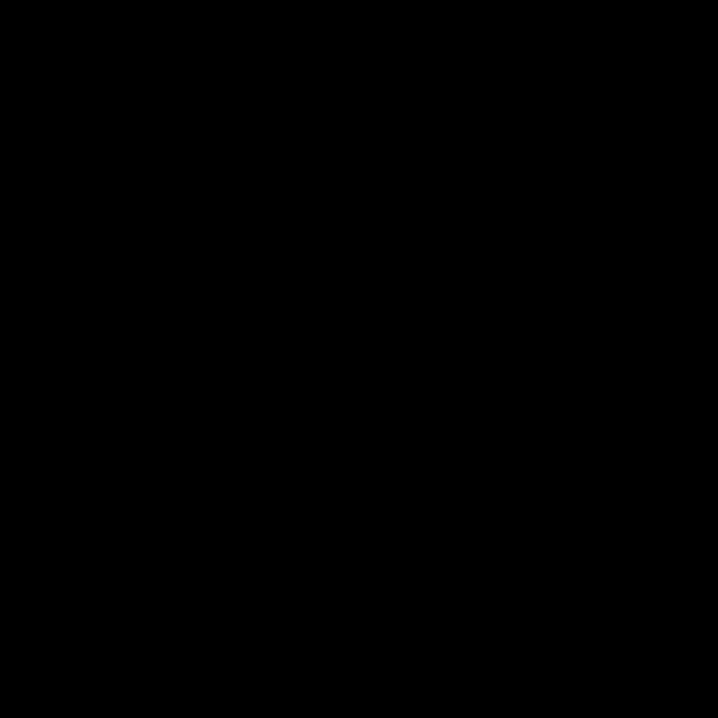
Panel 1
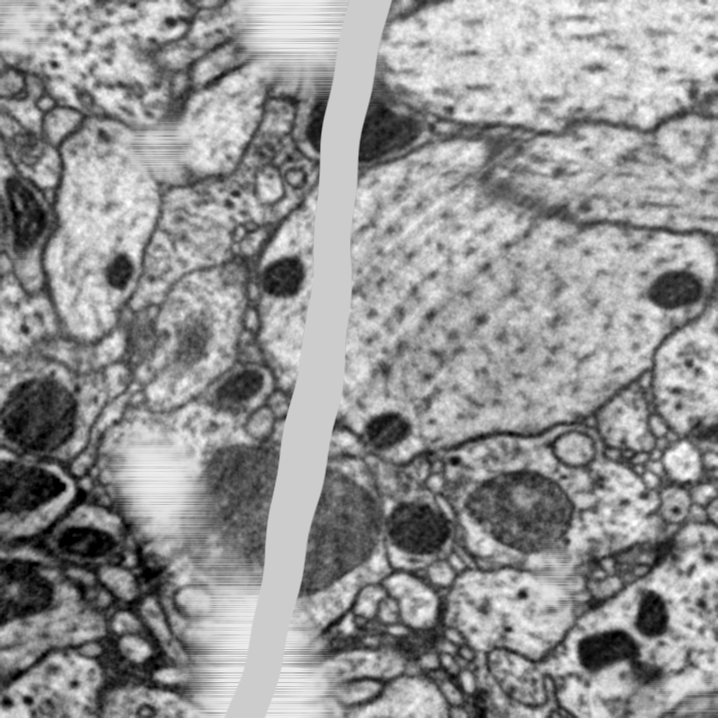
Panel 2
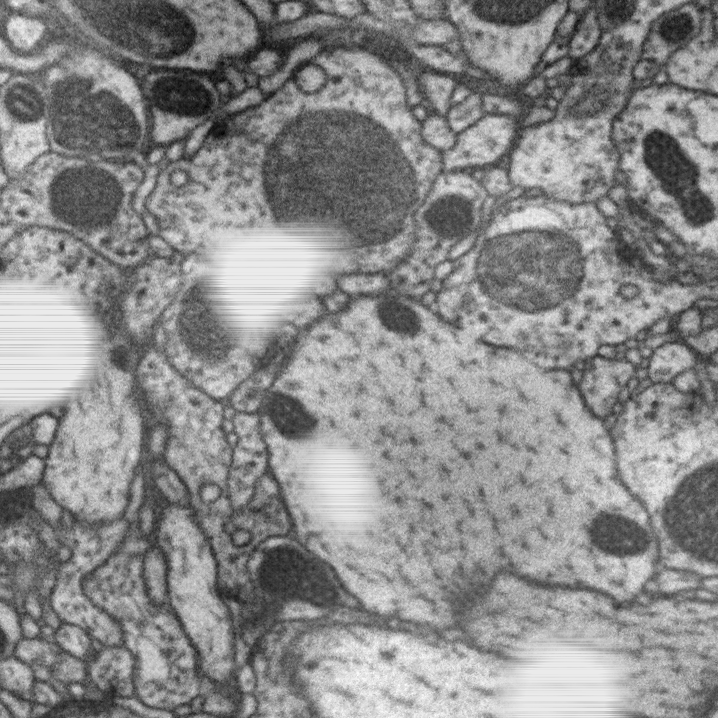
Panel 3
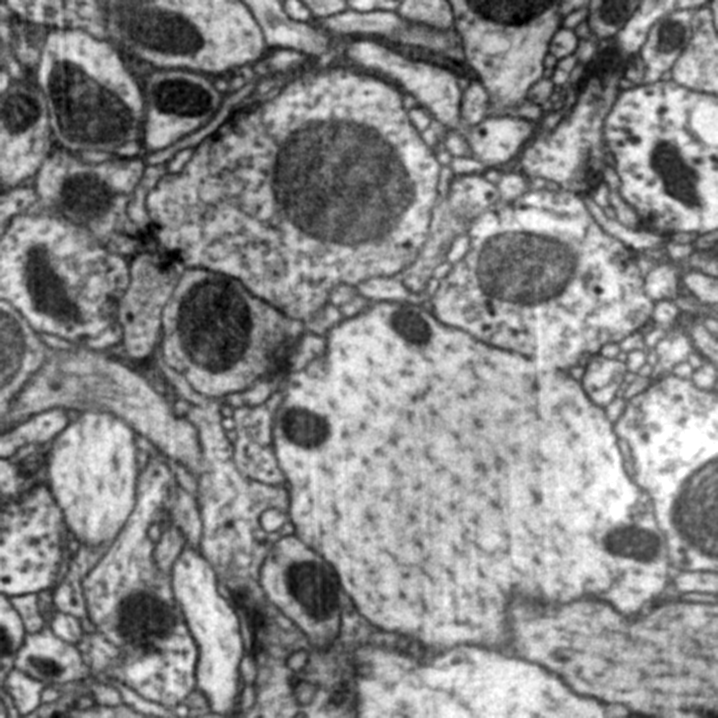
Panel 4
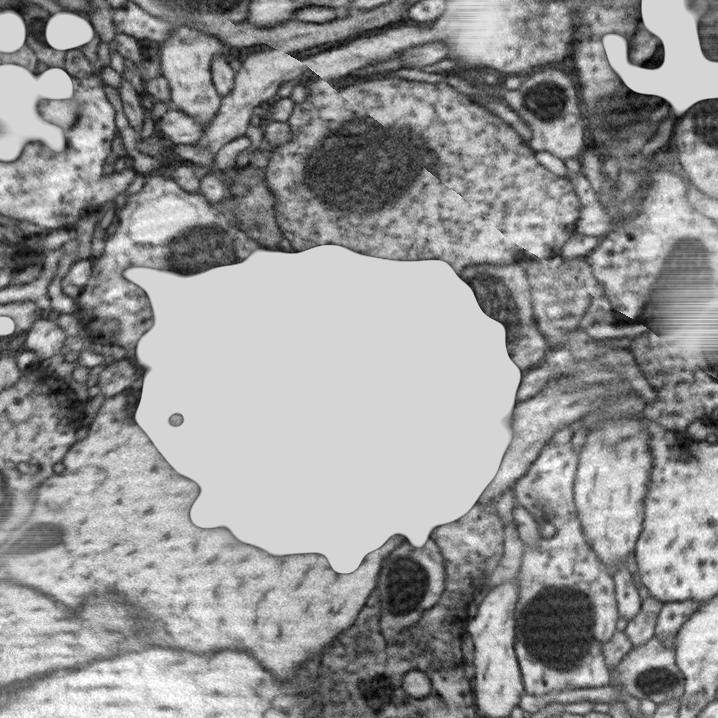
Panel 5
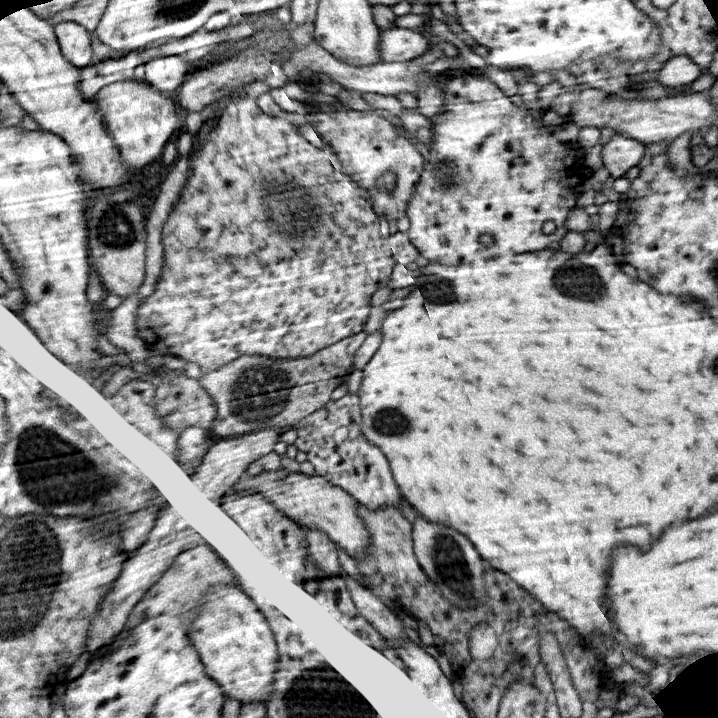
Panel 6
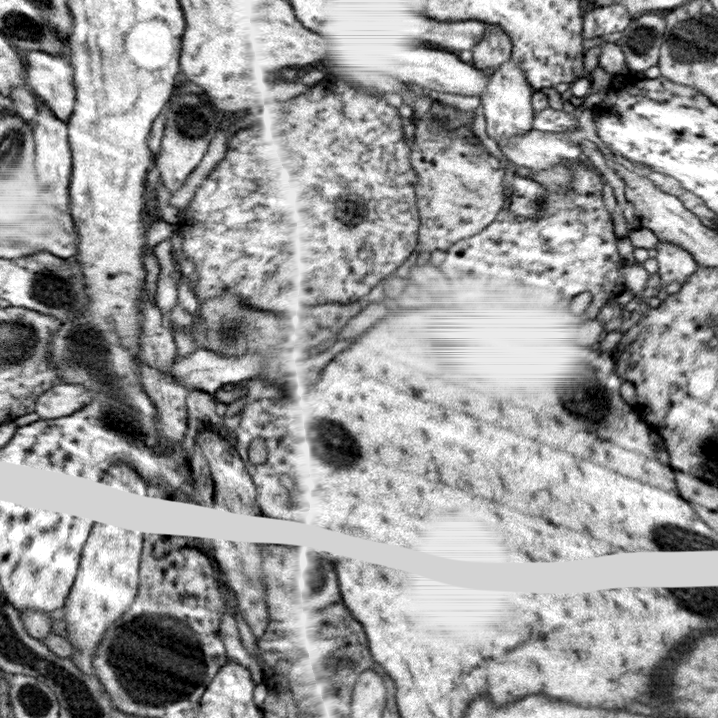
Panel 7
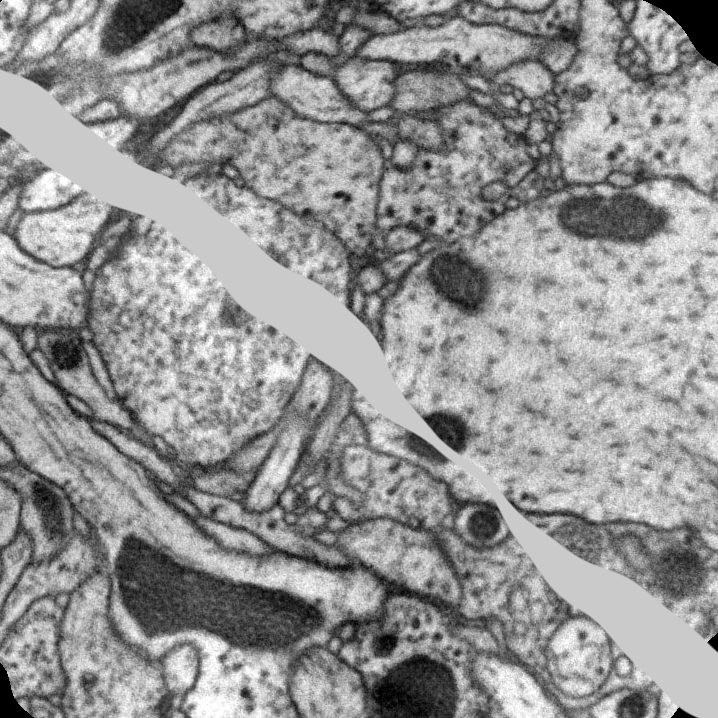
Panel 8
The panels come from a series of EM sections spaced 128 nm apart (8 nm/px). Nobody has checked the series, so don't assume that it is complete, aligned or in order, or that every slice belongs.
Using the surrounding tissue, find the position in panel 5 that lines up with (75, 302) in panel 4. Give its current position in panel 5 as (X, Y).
(654, 306)

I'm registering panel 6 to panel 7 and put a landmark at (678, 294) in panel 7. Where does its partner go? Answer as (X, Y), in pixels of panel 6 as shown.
(632, 175)

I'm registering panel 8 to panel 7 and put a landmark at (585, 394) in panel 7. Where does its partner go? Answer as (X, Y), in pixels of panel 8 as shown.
(582, 213)

